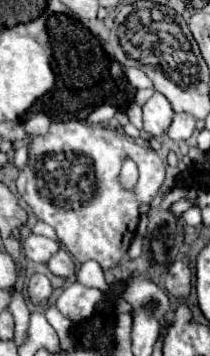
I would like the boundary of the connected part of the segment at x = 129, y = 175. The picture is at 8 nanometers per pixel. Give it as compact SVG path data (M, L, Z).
M125 161L123 169L121 169L121 183L125 187L133 187L137 183L137 165L133 161Z

